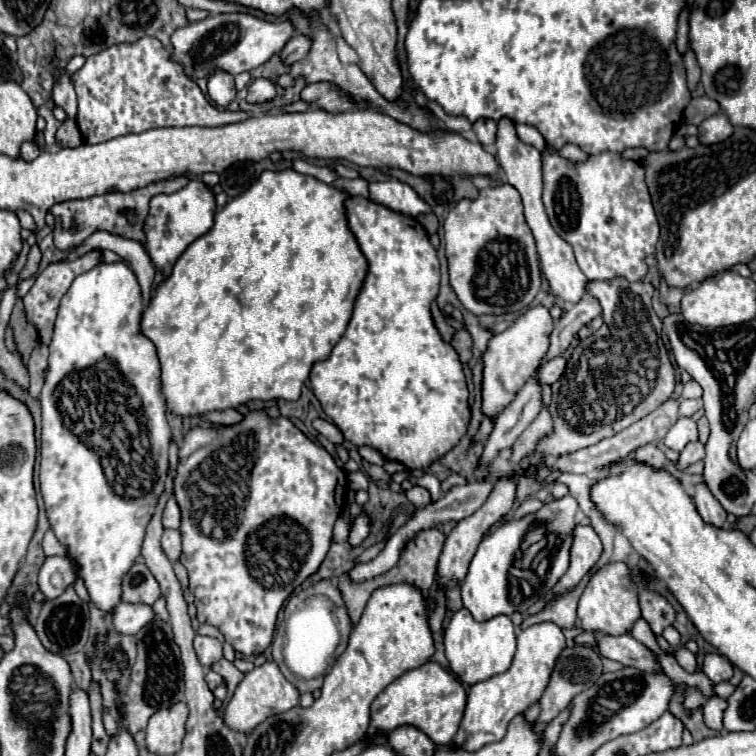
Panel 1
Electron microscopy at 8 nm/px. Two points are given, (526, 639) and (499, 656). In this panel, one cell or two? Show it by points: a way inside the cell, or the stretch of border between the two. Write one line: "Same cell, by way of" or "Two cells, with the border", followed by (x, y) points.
Two cells, with the border (467, 687), (471, 687), (478, 681), (488, 680), (491, 676), (506, 672), (510, 668), (513, 658), (516, 654), (517, 628)

